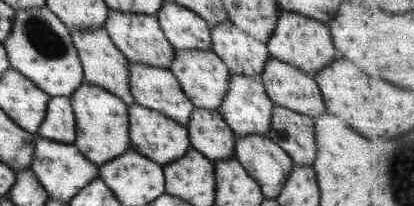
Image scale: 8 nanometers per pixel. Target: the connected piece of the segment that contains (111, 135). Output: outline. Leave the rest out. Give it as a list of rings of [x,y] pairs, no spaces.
[[[84,82],[71,95],[75,141],[72,143],[91,163],[100,166],[130,149],[126,105],[108,91]]]

